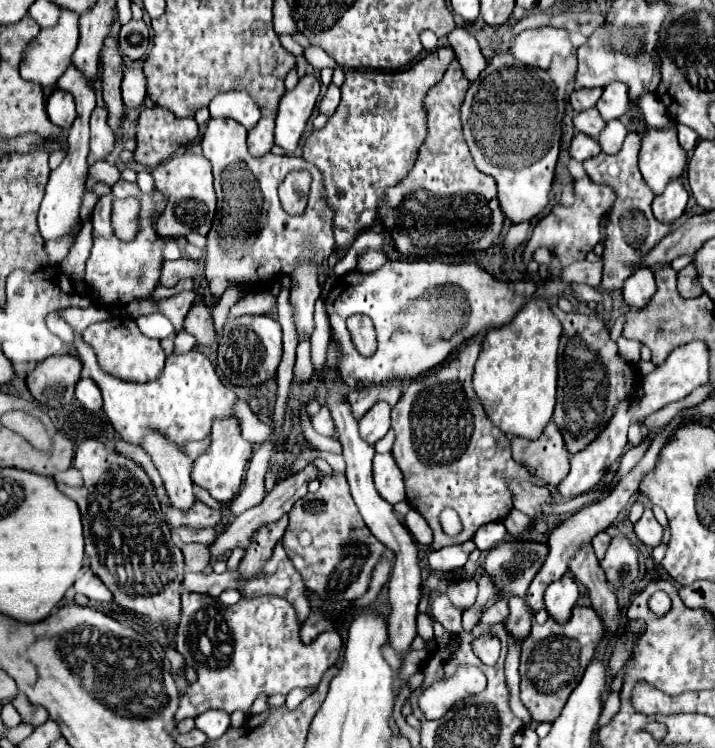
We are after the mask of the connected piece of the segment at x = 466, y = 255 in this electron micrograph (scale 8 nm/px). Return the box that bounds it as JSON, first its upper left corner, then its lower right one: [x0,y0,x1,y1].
[380,61,502,263]

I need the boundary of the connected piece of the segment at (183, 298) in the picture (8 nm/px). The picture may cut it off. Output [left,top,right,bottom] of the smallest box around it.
[154,291,196,331]

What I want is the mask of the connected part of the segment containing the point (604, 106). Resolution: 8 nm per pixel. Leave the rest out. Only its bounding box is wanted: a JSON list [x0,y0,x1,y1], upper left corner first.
[596,83,628,121]

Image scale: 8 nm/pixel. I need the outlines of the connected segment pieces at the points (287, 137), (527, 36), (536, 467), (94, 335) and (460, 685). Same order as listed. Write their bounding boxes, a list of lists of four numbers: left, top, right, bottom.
[[276,73,320,155],[508,27,572,69],[512,423,570,485],[82,315,166,383],[420,665,486,719]]

